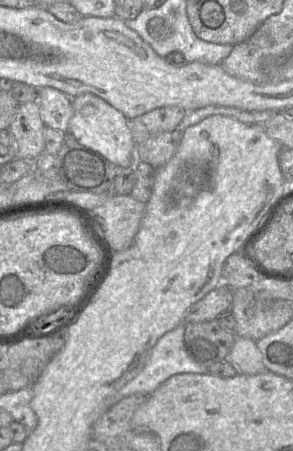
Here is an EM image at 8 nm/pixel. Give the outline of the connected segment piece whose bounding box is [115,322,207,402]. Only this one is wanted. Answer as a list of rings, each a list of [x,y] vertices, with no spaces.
[[[185,322],[165,333],[150,351],[139,373],[116,394],[116,401],[134,394],[151,395],[177,374],[203,374],[207,369],[195,362],[184,344]]]

